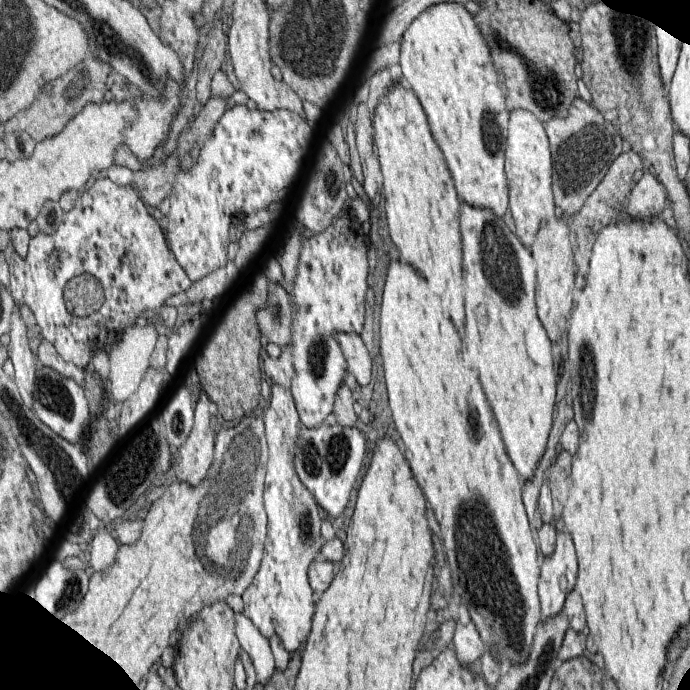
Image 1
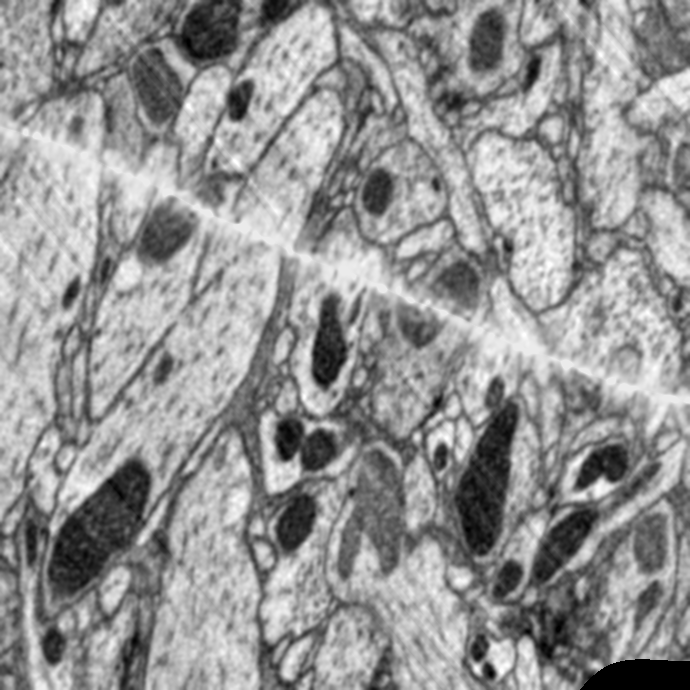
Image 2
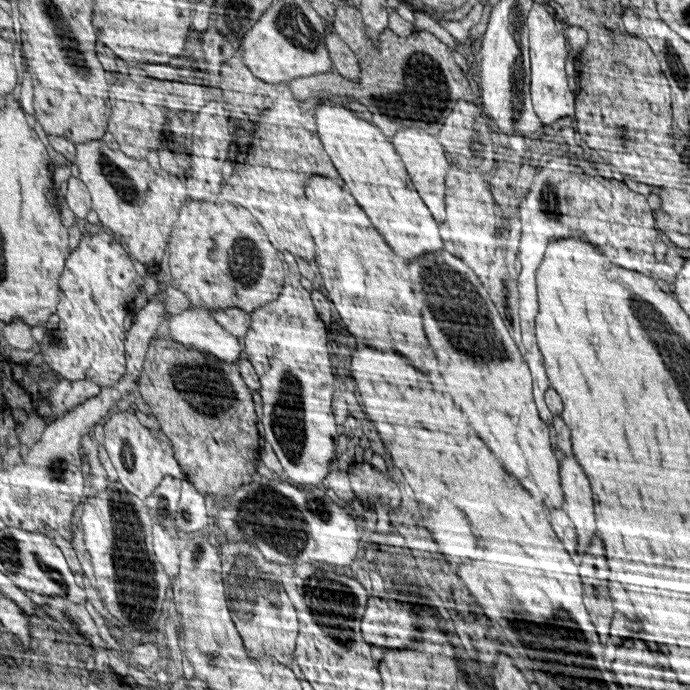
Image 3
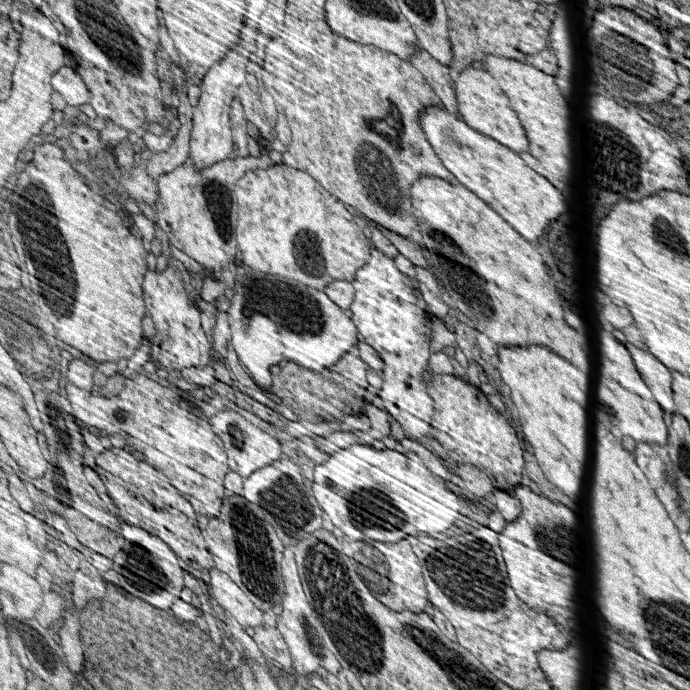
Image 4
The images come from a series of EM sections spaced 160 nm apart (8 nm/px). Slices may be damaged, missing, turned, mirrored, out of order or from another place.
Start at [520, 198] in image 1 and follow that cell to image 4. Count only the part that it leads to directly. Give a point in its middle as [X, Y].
[485, 108]

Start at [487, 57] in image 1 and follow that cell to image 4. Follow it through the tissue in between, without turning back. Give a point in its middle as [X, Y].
[484, 165]

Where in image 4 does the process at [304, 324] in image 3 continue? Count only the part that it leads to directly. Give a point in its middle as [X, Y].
[390, 313]

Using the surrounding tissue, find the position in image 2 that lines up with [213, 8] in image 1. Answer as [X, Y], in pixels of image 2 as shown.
[574, 59]

